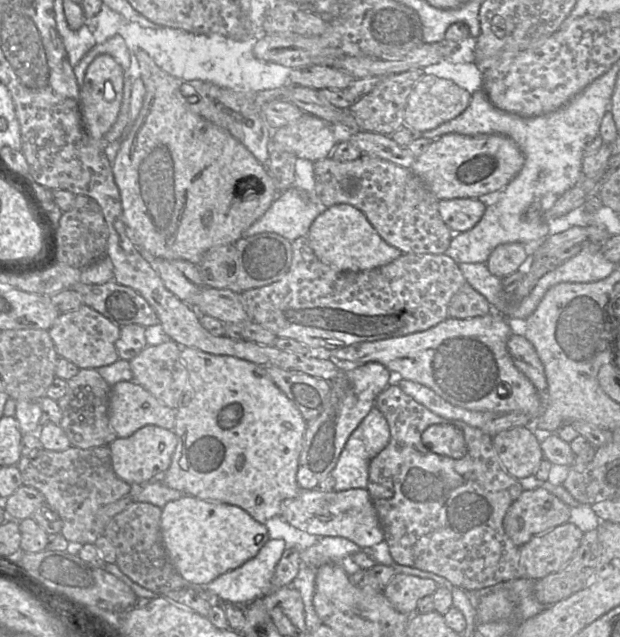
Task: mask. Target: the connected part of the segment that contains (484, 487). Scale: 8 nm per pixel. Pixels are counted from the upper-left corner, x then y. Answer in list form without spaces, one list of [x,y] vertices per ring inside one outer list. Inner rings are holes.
[[[388,385],[376,398],[375,407],[382,412],[390,428],[388,445],[375,456],[369,464],[369,478],[367,490],[378,515],[392,559],[399,565],[409,566],[422,571],[431,572],[447,579],[453,586],[464,591],[483,589],[512,579],[522,578],[522,567],[519,562],[519,547],[507,536],[503,527],[503,520],[511,504],[524,491],[522,482],[511,476],[501,464],[494,447],[493,437],[480,428],[468,425],[460,420],[451,420],[440,417],[411,396],[402,391],[398,385]],[[449,423],[459,428],[465,437],[467,454],[461,459],[453,459],[429,451],[422,443],[422,433],[433,424]]]

